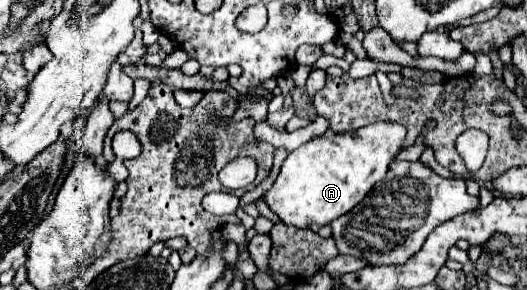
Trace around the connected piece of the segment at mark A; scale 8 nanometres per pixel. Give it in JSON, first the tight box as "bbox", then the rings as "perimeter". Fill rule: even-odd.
{"bbox":[264,122,406,228],"perimeter":[[[374,122],[356,132],[324,134],[290,152],[272,188],[264,194],[268,206],[296,228],[324,226],[352,210],[388,172],[390,162],[404,150],[406,130],[398,122]]]}

